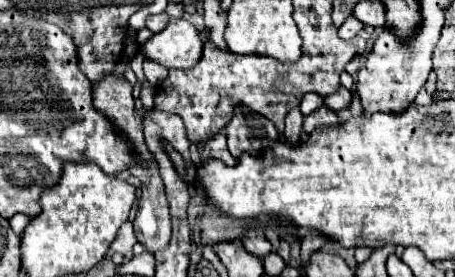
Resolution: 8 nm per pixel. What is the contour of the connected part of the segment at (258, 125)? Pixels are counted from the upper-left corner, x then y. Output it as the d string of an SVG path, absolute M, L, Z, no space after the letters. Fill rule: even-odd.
M245 105L235 107L233 117L225 127L225 135L229 141L229 151L235 159L245 151L259 153L265 149L265 145L269 145L269 141L273 141L273 137L281 137L267 117L251 111Z

